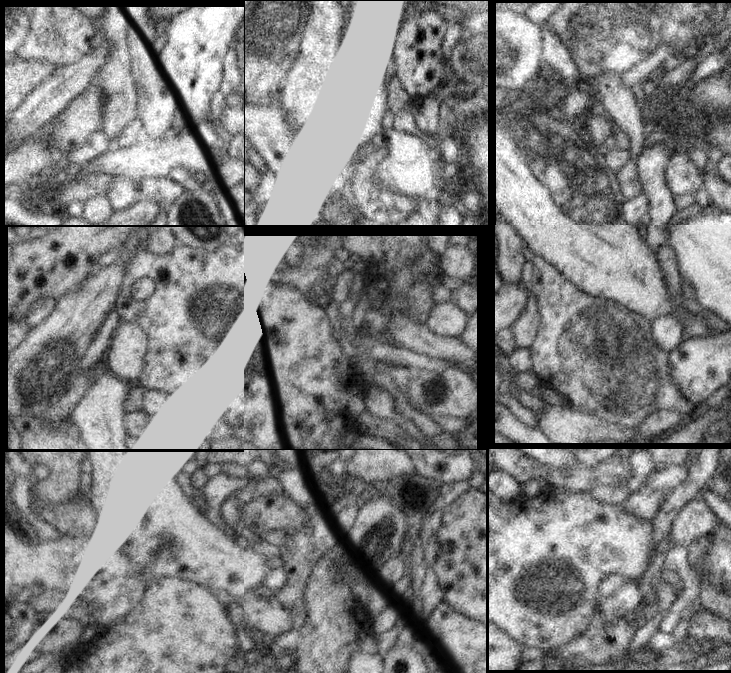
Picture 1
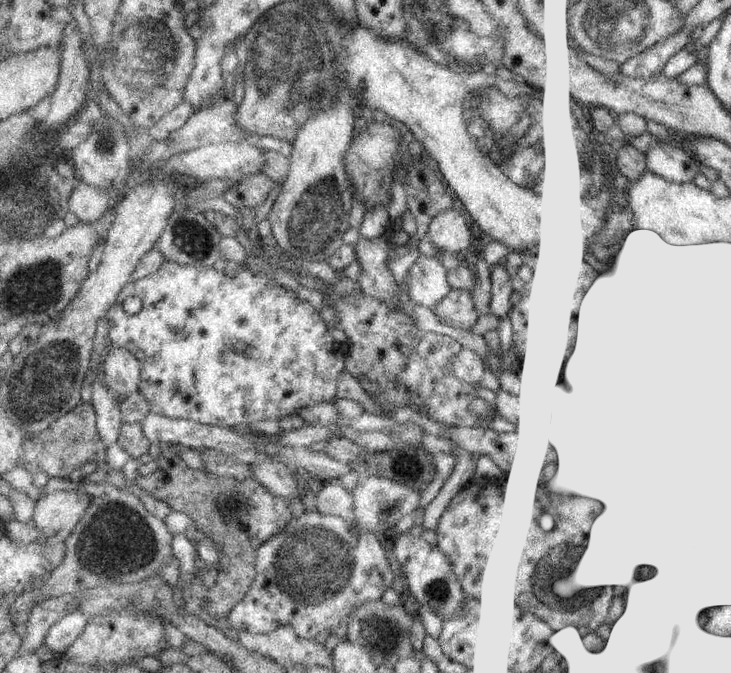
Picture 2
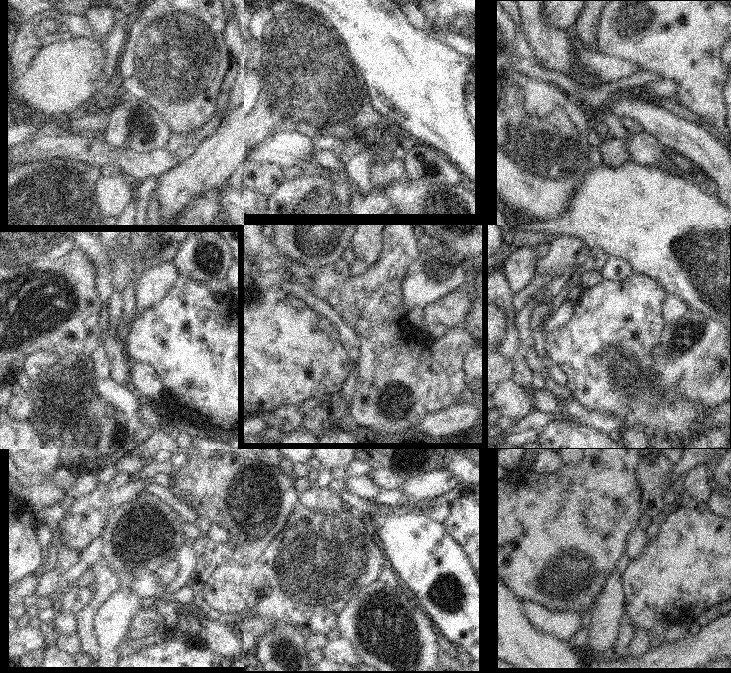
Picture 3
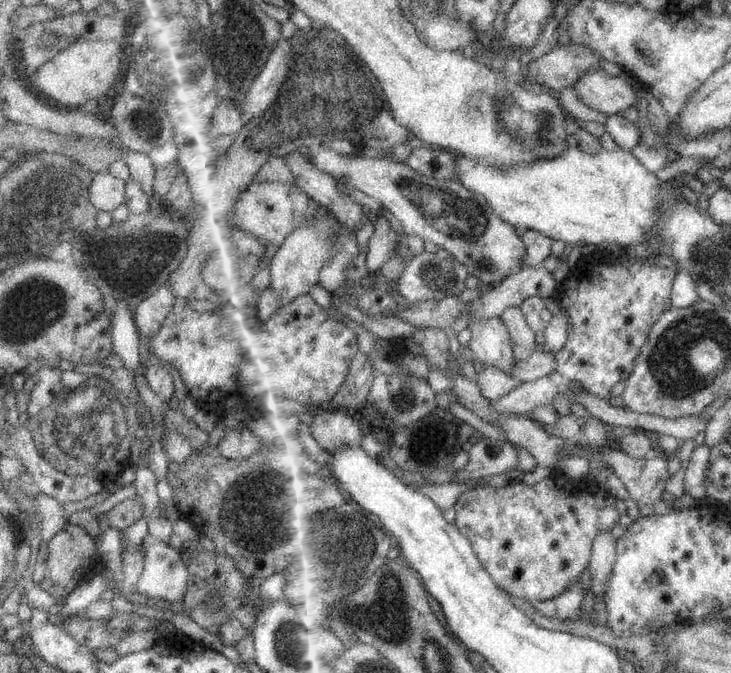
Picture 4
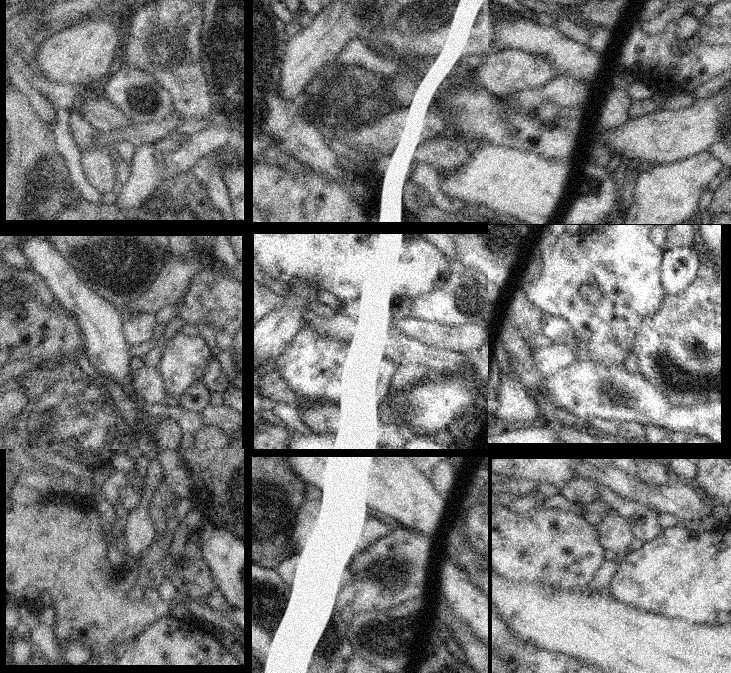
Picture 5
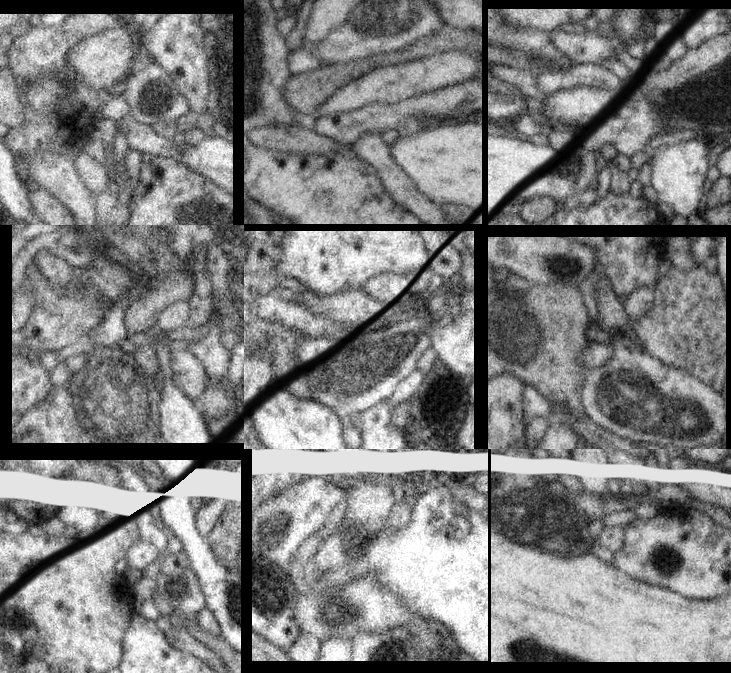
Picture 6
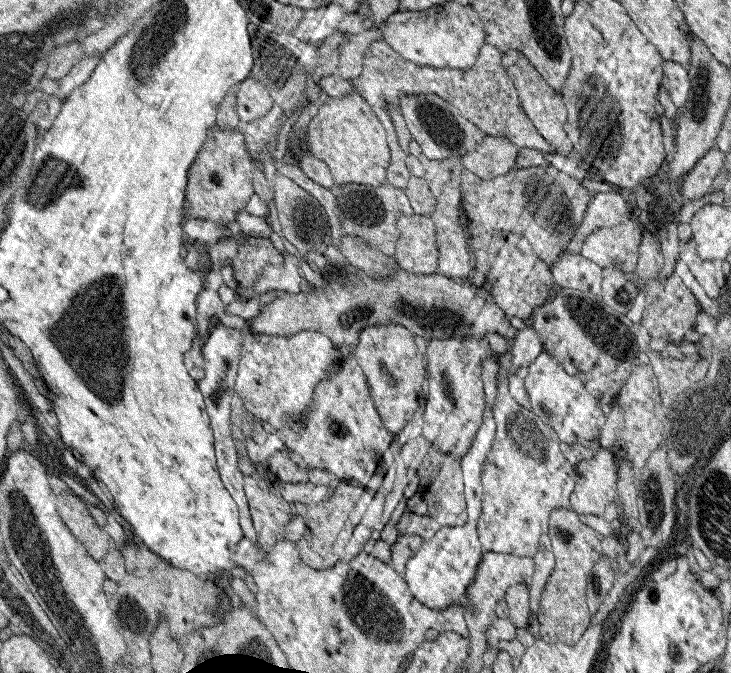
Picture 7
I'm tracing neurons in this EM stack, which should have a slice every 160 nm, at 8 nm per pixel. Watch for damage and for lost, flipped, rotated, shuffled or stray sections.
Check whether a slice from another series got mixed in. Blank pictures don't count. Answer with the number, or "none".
7

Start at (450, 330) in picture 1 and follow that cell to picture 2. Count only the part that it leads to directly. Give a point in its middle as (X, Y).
(430, 279)

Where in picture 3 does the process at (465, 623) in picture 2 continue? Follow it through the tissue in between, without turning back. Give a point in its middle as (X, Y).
(568, 624)

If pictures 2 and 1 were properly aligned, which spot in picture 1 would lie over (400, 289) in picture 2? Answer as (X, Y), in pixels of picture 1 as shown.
(411, 315)

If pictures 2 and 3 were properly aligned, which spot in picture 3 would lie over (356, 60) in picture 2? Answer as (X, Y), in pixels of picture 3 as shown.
(366, 50)

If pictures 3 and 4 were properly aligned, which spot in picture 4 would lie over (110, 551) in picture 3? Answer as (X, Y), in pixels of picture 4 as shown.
(103, 564)

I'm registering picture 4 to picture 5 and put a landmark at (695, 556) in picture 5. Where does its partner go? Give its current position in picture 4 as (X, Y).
(680, 537)

